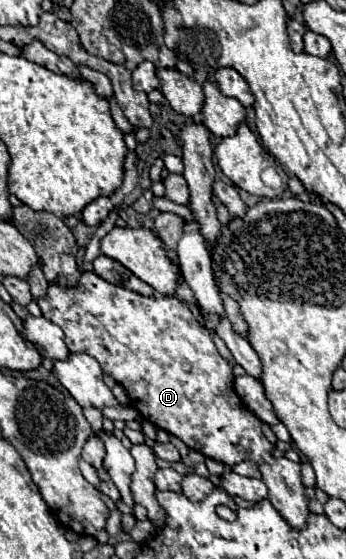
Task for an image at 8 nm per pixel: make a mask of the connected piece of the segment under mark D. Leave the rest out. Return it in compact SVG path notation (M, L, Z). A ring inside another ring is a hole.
M82 272L80 282L74 286L60 286L58 282L50 282L46 296L38 298L36 302L42 310L42 316L64 330L68 350L94 356L100 362L102 370L126 390L130 404L140 404L132 408L136 408L144 416L144 420L180 438L188 448L202 452L206 458L218 460L228 466L234 466L242 460L254 462L268 486L268 500L272 502L272 506L296 530L306 526L306 514L310 514L310 510L308 498L304 496L304 484L300 482L300 464L288 460L286 456L274 456L274 444L266 440L262 422L242 404L242 400L234 392L232 366L218 354L212 338L194 318L188 304L180 302L176 296L146 298L138 292L106 282L96 272Z

